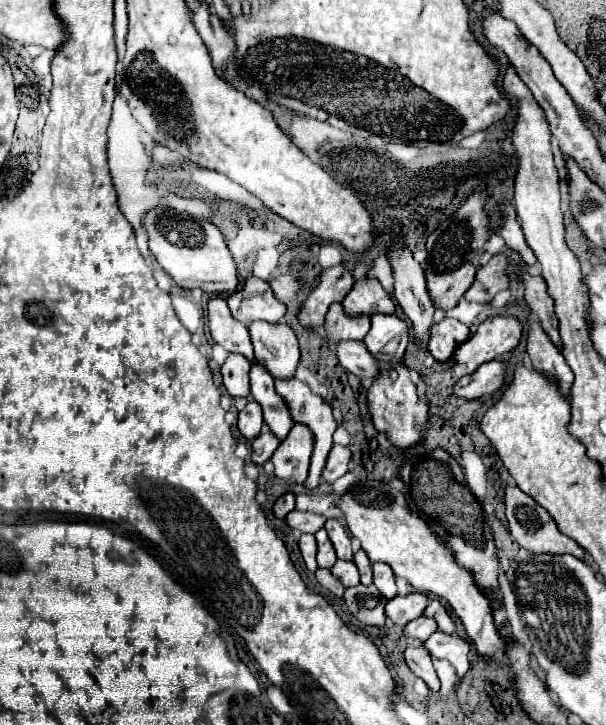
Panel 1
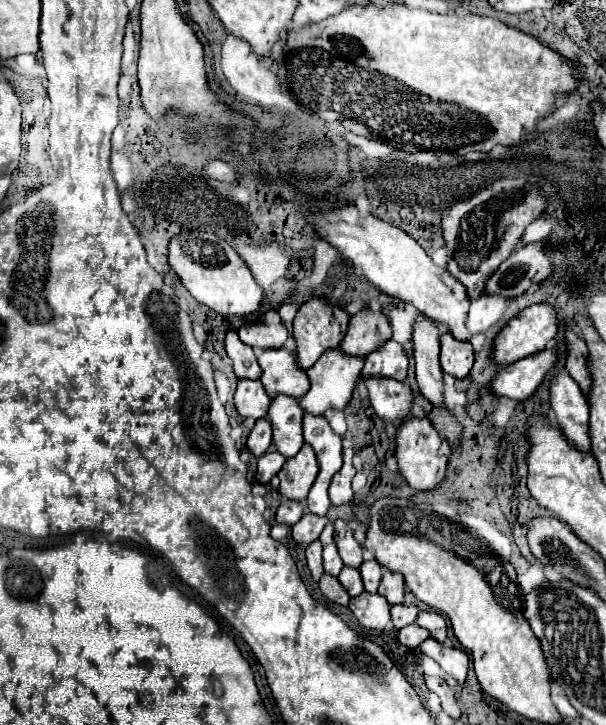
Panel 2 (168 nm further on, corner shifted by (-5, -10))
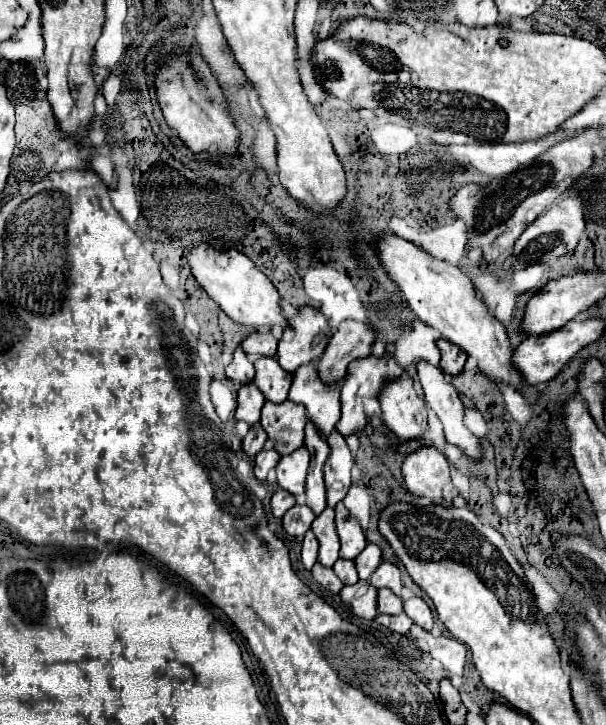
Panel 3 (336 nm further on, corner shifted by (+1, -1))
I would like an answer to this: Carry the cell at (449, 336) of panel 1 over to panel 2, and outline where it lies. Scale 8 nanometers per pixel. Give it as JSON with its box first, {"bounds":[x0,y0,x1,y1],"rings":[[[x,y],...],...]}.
{"bounds":[440,333,474,379],"rings":[[[444,333],[440,337],[440,365],[442,371],[464,379],[474,363],[474,349],[470,343],[458,341],[452,337],[452,333]]]}

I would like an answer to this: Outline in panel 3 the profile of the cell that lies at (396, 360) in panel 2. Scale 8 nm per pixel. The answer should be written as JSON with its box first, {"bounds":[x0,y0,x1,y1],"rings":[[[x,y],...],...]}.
{"bounds":[336,356,404,436],"rings":[[[370,356],[370,358],[362,358],[358,362],[352,362],[348,372],[350,374],[342,382],[342,392],[340,392],[340,410],[342,410],[342,414],[340,414],[340,420],[336,424],[336,430],[342,436],[364,432],[370,416],[366,414],[362,400],[364,398],[378,398],[380,392],[382,392],[382,388],[384,388],[384,384],[386,384],[386,380],[394,380],[394,378],[402,376],[404,370],[402,370],[402,366],[398,366],[394,362],[392,356],[388,356],[388,358],[372,358]]]}

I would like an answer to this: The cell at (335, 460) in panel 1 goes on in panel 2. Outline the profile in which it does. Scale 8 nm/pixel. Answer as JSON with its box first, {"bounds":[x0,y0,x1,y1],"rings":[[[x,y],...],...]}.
{"bounds":[330,449,356,505],"rings":[[[344,449],[344,465],[342,469],[332,477],[330,483],[330,501],[332,505],[342,505],[342,503],[350,503],[352,499],[352,487],[350,481],[356,473],[354,465],[352,465],[352,449]]]}

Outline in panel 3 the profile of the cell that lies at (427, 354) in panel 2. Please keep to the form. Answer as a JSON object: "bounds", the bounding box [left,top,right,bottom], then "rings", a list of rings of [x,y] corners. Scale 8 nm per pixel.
{"bounds":[418,360,482,462],"rings":[[[422,360],[418,362],[418,380],[424,386],[428,408],[434,410],[444,424],[446,442],[458,446],[472,462],[482,462],[480,440],[464,426],[464,404],[456,388],[446,382],[444,372]]]}

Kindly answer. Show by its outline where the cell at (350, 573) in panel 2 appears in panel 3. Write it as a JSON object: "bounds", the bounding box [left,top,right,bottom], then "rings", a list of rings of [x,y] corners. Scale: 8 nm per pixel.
{"bounds":[334,560,358,584],"rings":[[[338,560],[334,566],[334,572],[336,576],[344,582],[344,584],[356,584],[358,582],[358,574],[356,574],[356,566],[352,560]]]}

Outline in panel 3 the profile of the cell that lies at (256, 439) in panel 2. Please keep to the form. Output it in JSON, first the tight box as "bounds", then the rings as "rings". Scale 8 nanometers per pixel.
{"bounds":[242,424,266,458],"rings":[[[254,424],[254,426],[248,430],[248,436],[246,436],[244,442],[242,442],[242,450],[244,450],[250,458],[254,458],[254,456],[264,448],[264,444],[266,444],[266,432],[262,430],[260,424]]]}

